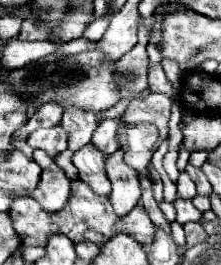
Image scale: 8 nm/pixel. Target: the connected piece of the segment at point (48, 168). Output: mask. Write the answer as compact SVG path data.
M41 149L33 153L33 159L41 165L43 173L41 181L29 195L37 199L41 207L47 207L47 211L61 211L61 207L65 207L69 201L69 179L65 171Z

